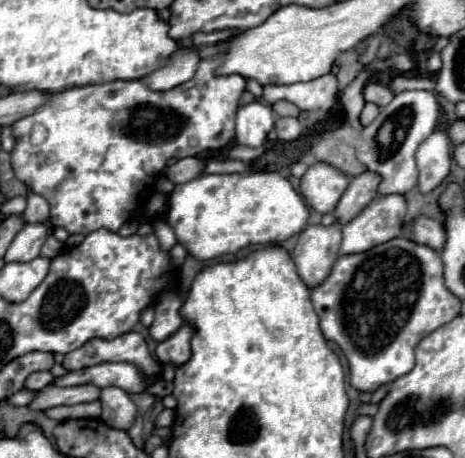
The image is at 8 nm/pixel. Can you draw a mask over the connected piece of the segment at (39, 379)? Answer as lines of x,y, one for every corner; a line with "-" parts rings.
37,372
37,374
31,374
29,378
27,378
27,382
25,382
25,388
27,390
33,390
33,392
37,392
37,390
41,390
41,388
45,388
47,384
51,384
55,378
51,376
51,372

